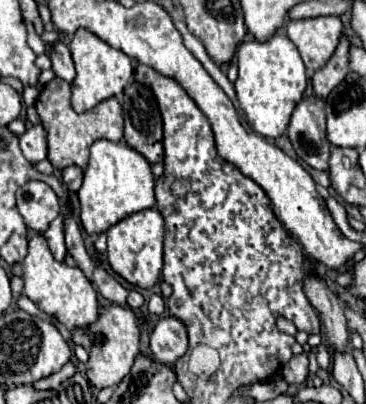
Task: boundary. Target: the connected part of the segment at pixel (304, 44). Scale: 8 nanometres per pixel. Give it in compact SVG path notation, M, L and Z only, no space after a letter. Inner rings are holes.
M337 16L305 18L287 22L287 38L297 46L307 70L319 70L335 52L343 34L343 24Z

